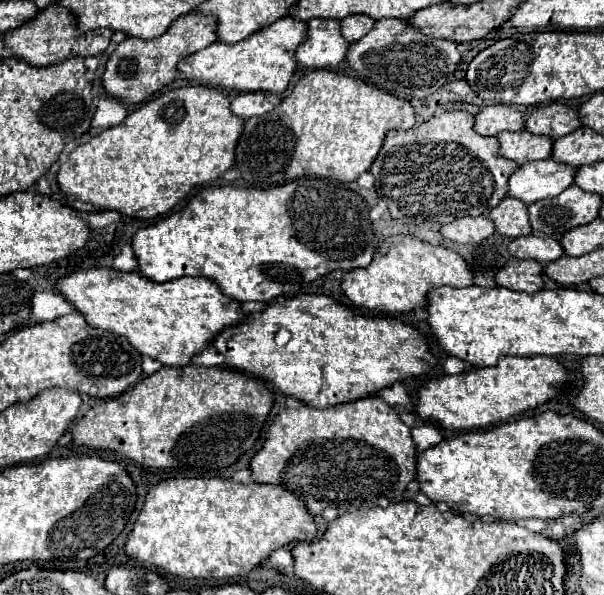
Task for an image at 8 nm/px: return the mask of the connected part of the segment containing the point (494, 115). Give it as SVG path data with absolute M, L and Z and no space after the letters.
M486 105L474 117L474 131L480 135L498 135L500 131L524 129L524 115L514 107Z

